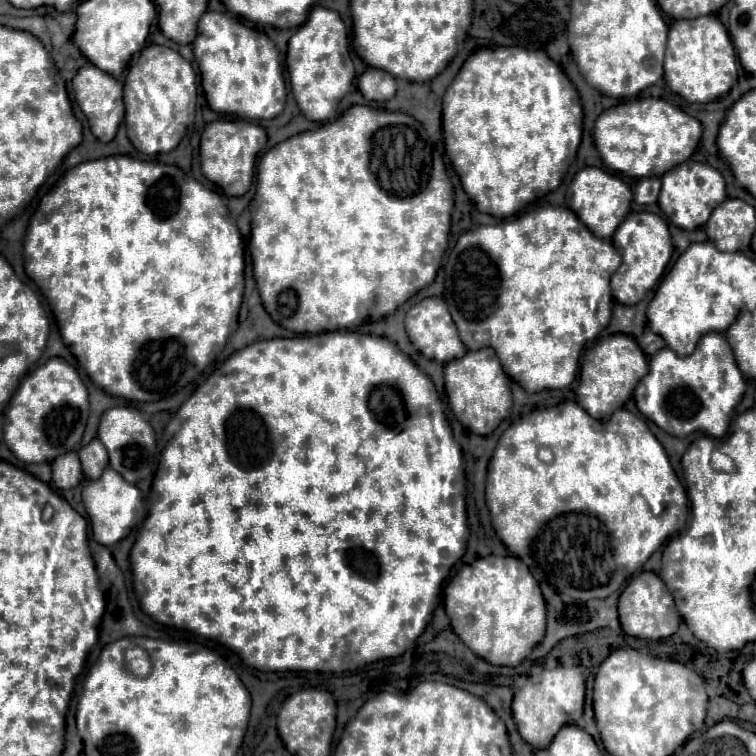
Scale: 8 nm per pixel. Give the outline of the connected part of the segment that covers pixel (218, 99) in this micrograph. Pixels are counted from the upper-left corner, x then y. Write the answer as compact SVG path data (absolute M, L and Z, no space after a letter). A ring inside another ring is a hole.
M206 12L198 22L198 36L194 40L194 56L202 76L202 88L207 103L214 112L234 114L246 120L270 120L276 118L286 104L286 82L282 72L281 56L274 42L260 30L246 26L238 18L222 12Z

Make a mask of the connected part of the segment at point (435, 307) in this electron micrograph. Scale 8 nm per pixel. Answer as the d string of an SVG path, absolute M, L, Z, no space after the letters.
M424 298L422 302L418 302L416 306L412 306L406 314L406 332L410 336L410 342L426 356L432 360L438 360L442 364L446 364L448 360L454 360L456 356L464 356L466 346L462 344L458 330L454 326L454 320L448 312L448 306L444 304L442 298Z

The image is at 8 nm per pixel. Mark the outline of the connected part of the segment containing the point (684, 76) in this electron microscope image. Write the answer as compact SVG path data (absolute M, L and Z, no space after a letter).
M716 16L676 20L668 32L664 78L672 92L688 102L710 102L724 96L736 80L736 54L728 30Z

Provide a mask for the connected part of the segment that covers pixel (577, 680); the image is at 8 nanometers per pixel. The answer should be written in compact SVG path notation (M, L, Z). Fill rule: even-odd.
M556 666L552 670L542 670L538 676L528 678L528 682L514 694L512 712L520 736L534 748L546 748L552 736L564 726L574 724L582 716L584 708L584 676L576 666Z

